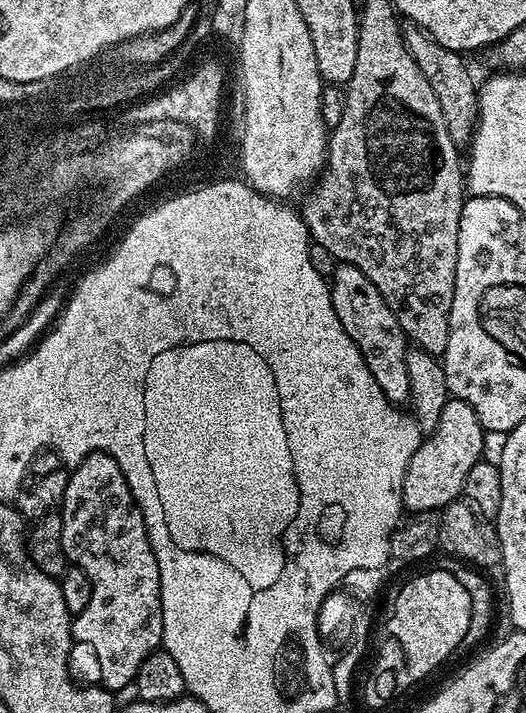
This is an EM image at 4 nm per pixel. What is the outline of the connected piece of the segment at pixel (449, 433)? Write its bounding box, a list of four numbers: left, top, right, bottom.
[402,398,484,513]

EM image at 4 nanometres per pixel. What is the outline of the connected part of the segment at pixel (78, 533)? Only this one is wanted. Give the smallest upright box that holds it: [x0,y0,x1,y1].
[59,452,164,693]

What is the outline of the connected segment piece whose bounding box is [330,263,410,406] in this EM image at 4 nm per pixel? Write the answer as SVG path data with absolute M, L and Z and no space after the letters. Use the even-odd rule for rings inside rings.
M337 263L330 277L330 298L334 302L334 314L338 314L338 322L342 322L342 330L346 330L354 346L358 346L366 366L370 366L370 374L374 374L374 382L382 386L382 394L391 404L407 405L410 373L406 370L406 354L410 341L402 326L398 326L394 310L390 310L382 294L378 294L374 282L370 282L370 278L362 274L362 270L349 264Z

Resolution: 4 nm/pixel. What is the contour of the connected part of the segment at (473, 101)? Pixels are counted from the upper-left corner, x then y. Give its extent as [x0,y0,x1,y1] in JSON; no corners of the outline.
[404,26,480,146]

